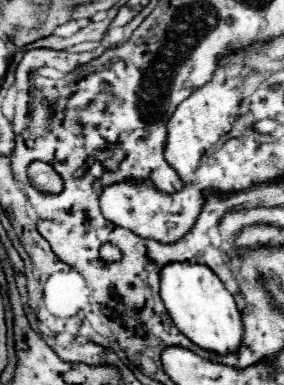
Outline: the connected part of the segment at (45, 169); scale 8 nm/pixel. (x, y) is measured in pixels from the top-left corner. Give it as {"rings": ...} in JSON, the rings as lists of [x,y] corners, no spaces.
{"rings":[[[34,161],[28,167],[28,179],[30,179],[32,187],[36,187],[40,193],[54,195],[54,189],[56,189],[56,171],[54,171],[52,165],[42,163],[42,161]]]}

